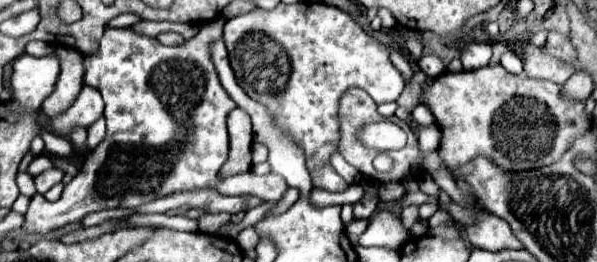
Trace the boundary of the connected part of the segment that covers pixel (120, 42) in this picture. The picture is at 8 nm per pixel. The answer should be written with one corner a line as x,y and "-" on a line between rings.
218,17
206,25
202,25
200,33
186,41
180,47
166,47
158,39
124,29
106,29
98,53
84,55
86,65
86,85
96,87
106,103
106,137
104,141
88,151
86,161
80,173
64,187
58,201
50,203
40,193
36,193
30,201
30,209
24,217
24,231
28,233
50,233
68,223
82,221
84,215
102,209
128,207
134,209
142,203
148,203
158,197
166,197
178,191
194,191
202,187
212,187
222,195
256,195
264,201
278,201
288,191
286,181
280,175
234,175
228,179
218,179
218,171
228,159
228,131
226,131
226,115
236,107
236,103
222,89
216,69
210,61
208,47
212,41
222,37
224,17

